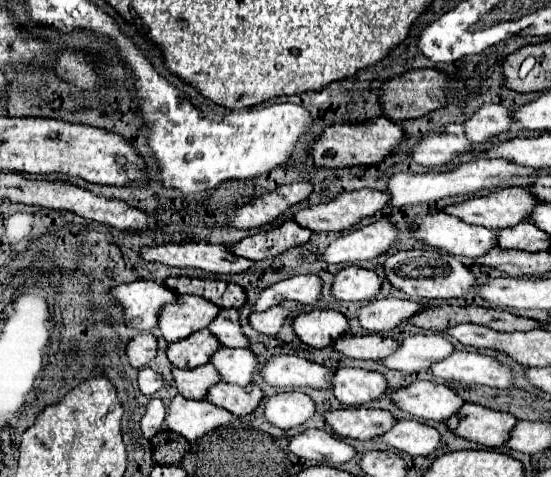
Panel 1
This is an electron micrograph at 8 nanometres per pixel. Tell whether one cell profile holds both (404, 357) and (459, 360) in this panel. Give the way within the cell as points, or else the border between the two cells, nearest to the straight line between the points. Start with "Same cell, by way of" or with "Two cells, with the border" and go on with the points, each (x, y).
Two cells, with the border (430, 371), (430, 369), (433, 367), (433, 364), (438, 364), (439, 362), (442, 362), (447, 356), (450, 356), (456, 349)

